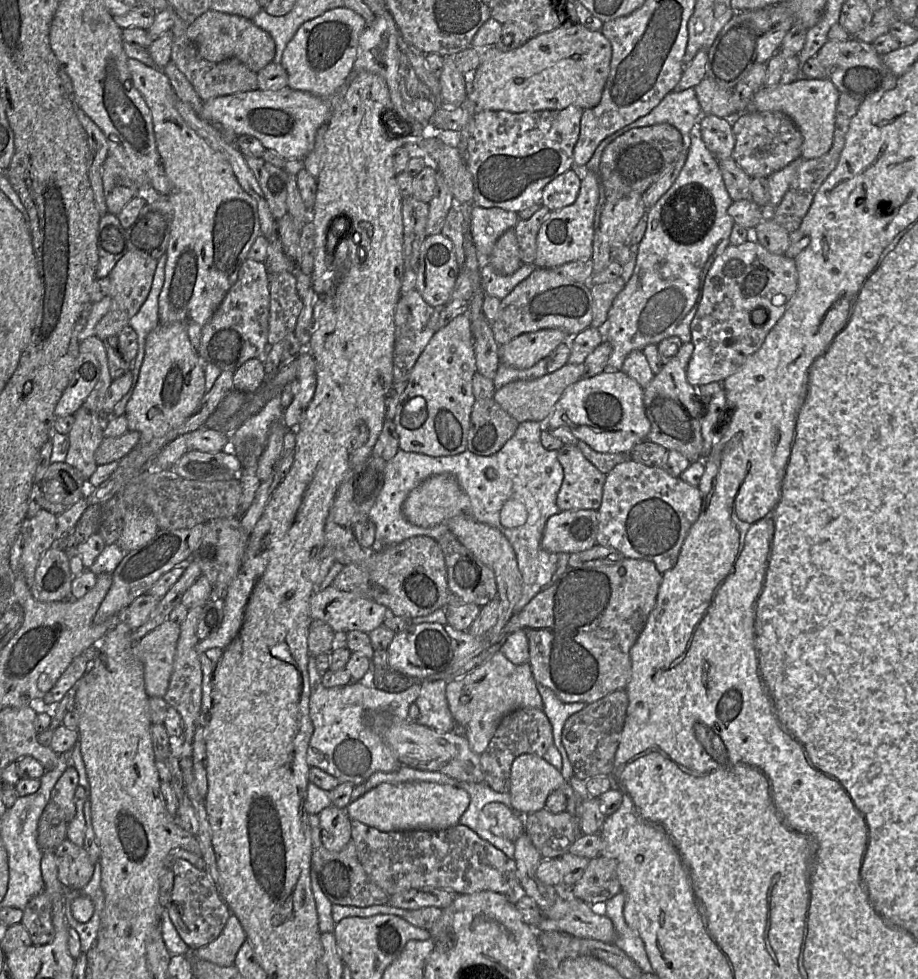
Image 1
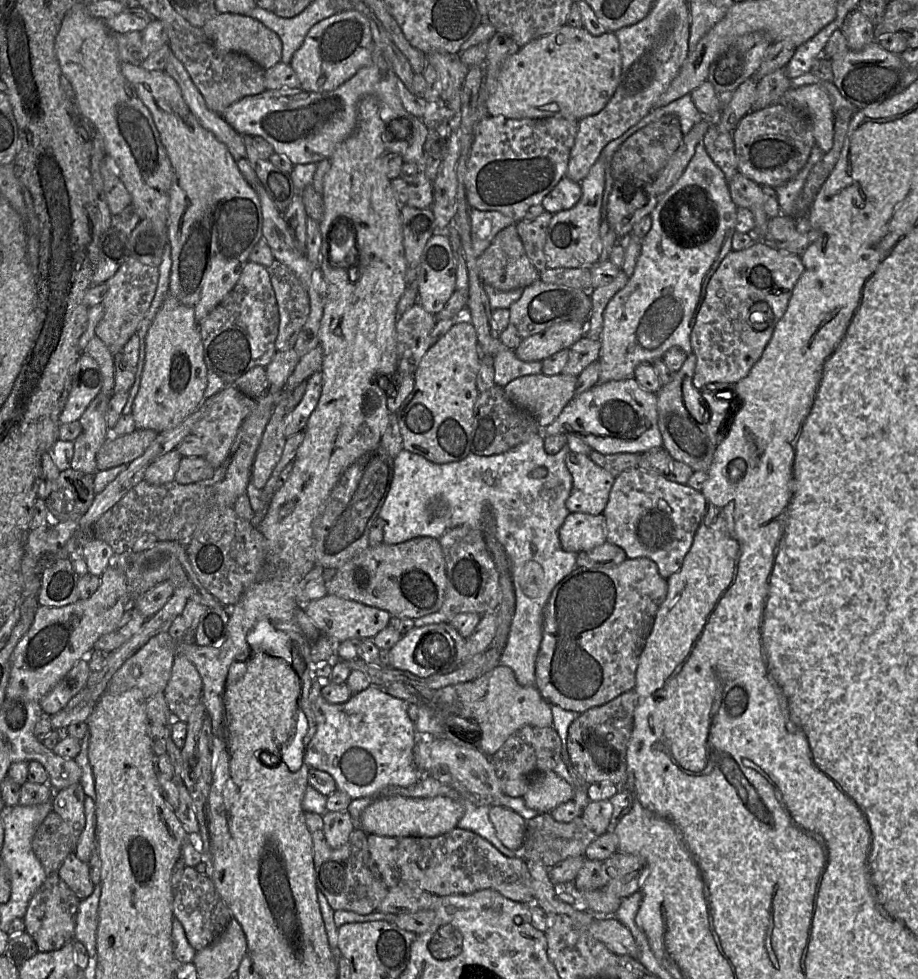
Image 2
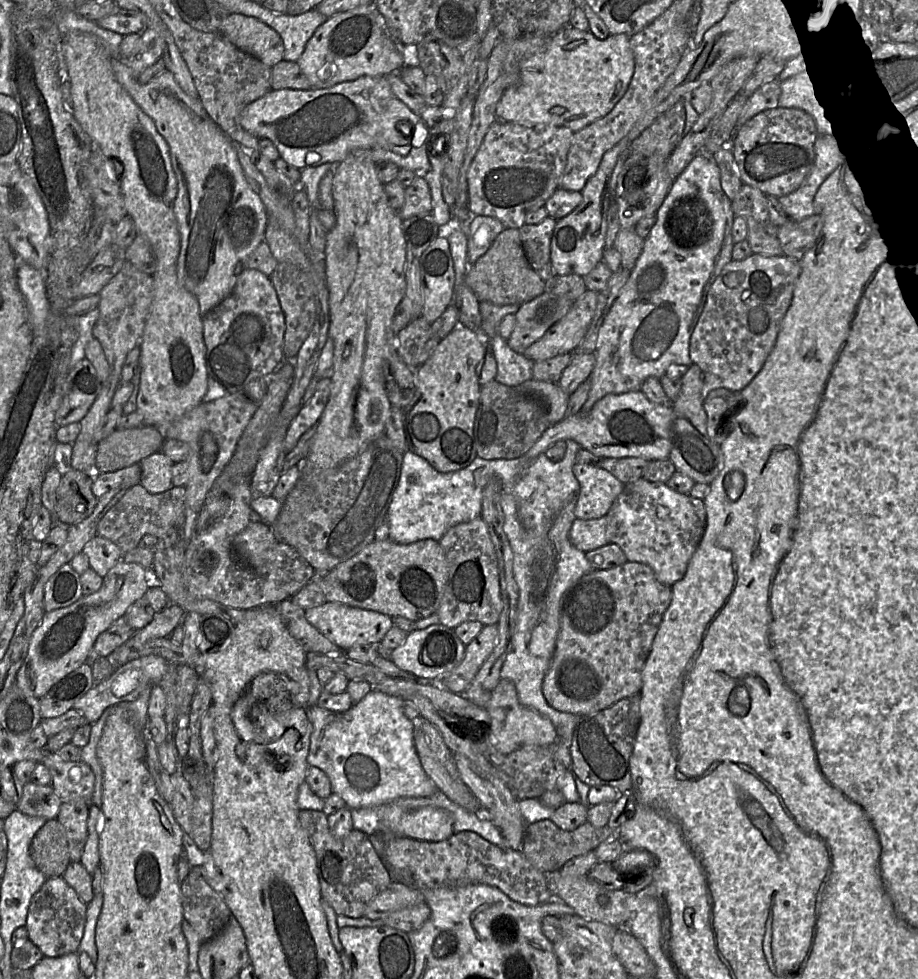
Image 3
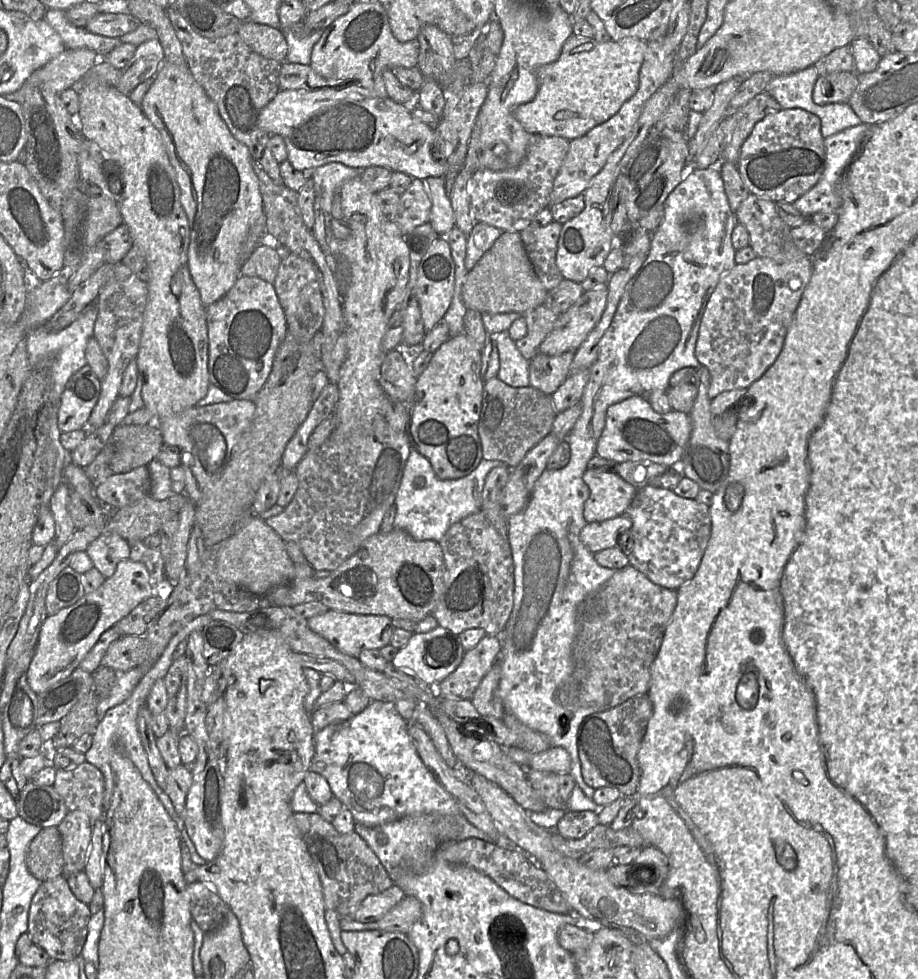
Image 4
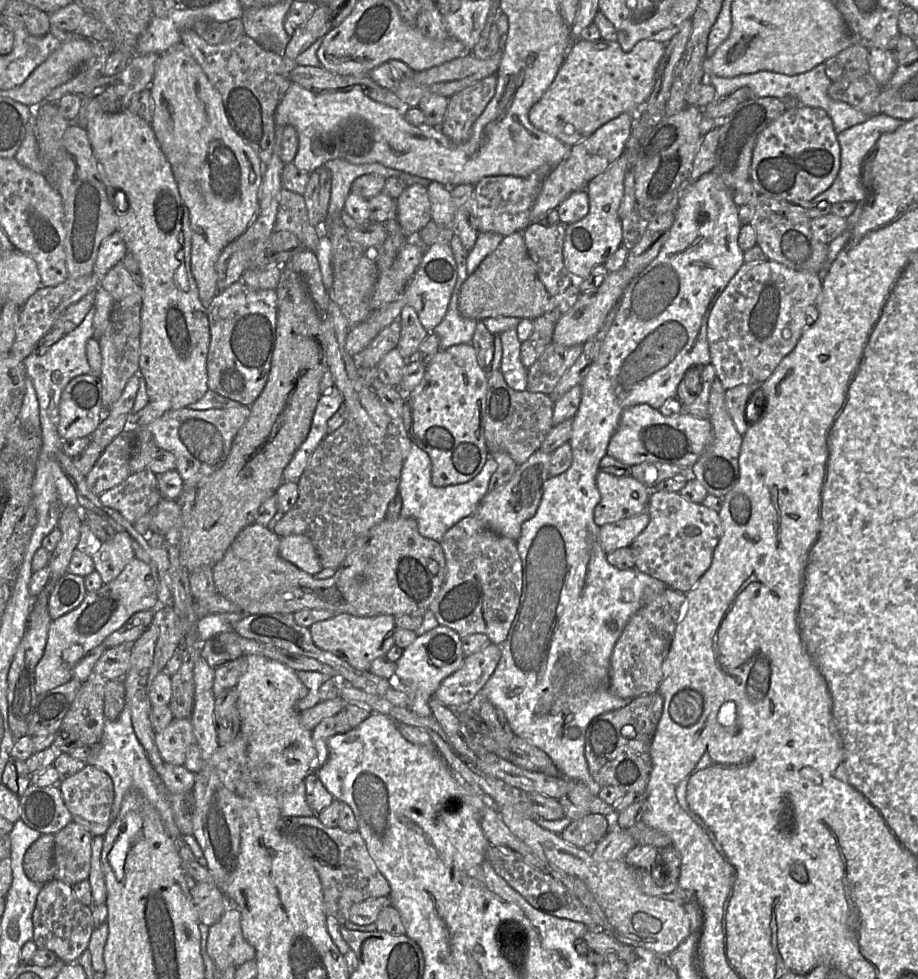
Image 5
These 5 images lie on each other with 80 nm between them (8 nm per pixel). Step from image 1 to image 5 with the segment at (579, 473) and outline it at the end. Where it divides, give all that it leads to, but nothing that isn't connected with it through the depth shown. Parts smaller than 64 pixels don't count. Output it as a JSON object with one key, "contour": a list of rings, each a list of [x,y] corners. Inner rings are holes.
{"contour":[[[599,471],[596,485],[600,501],[594,509],[598,526],[616,522],[646,511],[652,489],[631,475]]]}

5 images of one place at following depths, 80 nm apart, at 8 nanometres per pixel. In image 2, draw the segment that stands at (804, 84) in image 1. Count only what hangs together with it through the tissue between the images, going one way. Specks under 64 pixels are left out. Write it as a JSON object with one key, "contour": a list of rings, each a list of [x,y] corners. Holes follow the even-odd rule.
{"contour":[[[821,83],[790,87],[778,103],[802,108],[812,123],[815,145],[824,153],[831,150],[834,137],[834,111],[830,97]]]}

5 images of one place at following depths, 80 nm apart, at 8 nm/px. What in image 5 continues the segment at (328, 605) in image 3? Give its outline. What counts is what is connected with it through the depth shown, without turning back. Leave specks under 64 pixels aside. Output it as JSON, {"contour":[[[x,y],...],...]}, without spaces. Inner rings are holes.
{"contour":[[[336,613],[333,617],[315,622],[310,626],[313,642],[319,648],[335,654],[360,670],[369,670],[371,662],[377,657],[386,656],[395,645],[395,617],[390,614],[376,616],[356,616]]]}

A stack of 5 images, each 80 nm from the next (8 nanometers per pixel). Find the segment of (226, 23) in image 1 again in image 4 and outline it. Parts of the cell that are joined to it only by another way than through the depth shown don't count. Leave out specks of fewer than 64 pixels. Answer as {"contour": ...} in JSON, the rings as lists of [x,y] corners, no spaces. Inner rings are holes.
{"contour":[[[242,21],[237,34],[244,43],[262,57],[283,62],[287,56],[287,42],[281,30],[268,25]]]}

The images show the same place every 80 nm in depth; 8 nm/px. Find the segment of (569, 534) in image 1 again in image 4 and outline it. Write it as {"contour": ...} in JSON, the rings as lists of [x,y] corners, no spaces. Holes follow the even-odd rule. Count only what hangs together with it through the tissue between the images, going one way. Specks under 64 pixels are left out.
{"contour":[[[626,514],[604,521],[587,523],[580,532],[580,540],[593,553],[617,546],[619,536],[632,526]]]}

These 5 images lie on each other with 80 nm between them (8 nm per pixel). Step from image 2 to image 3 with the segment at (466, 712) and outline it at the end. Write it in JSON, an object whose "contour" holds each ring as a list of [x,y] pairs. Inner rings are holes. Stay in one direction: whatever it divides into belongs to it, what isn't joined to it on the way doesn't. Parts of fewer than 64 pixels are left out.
{"contour":[[[500,679],[485,709],[490,716],[486,737],[491,745],[504,755],[522,746],[554,744],[558,739],[556,730],[547,717],[520,703],[516,687],[510,680]]]}

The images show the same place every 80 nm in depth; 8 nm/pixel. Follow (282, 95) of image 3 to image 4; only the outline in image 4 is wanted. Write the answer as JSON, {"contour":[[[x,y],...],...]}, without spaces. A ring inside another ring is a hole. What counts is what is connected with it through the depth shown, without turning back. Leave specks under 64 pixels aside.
{"contour":[[[356,84],[316,91],[280,90],[261,110],[258,126],[269,135],[283,138],[287,149],[287,160],[294,169],[310,173],[312,170],[330,163],[338,162],[353,168],[366,169],[380,166],[392,172],[402,172],[412,179],[425,180],[428,177],[445,178],[446,162],[433,156],[435,141],[434,129],[411,114],[412,105],[401,104],[389,97],[381,98]]]}

